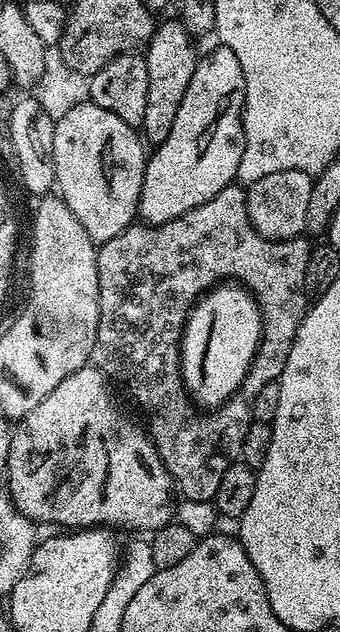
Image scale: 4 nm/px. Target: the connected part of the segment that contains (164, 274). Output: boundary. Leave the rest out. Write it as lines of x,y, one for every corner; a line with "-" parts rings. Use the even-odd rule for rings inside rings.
232,185
209,197
205,205
197,205
197,209
189,209
189,213
181,217
154,225
129,226
117,233
113,241
105,241
98,248
100,321
90,362
108,380
119,379
120,385
147,410
146,426
151,440
183,499
214,500
226,471
242,456
245,433
253,422
250,402
240,397
232,397
220,407
199,413
203,415
191,412
192,404
185,394
183,372
179,366
179,341
183,338
183,328
187,326
187,316
204,293
224,281
234,281
246,287
254,295
263,316
263,338
259,341
259,352
245,383
246,390
254,393
262,384
278,380
285,369
285,361
289,361
289,349
293,349
299,326
309,310
305,269
313,247
305,240
303,237
266,239
259,235
249,221
246,190

